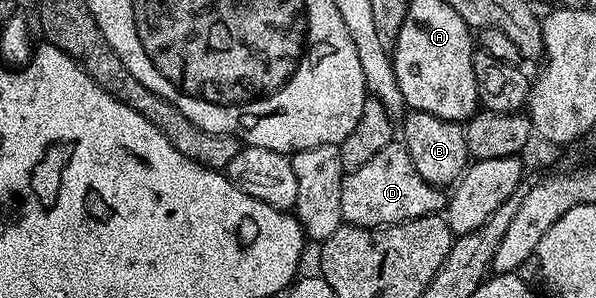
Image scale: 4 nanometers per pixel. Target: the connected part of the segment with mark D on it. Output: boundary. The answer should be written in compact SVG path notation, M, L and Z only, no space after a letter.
M393 142L382 146L382 150L378 150L378 154L374 154L374 158L370 158L370 162L365 162L364 165L358 166L358 170L347 173L342 182L342 221L345 225L353 228L387 228L389 224L402 224L405 220L413 220L419 216L431 216L433 214L440 214L445 211L446 196L439 188L435 188L430 182L426 182L422 178L422 174L418 174L418 170L414 170L414 162L410 158L410 154L406 150L403 142Z

